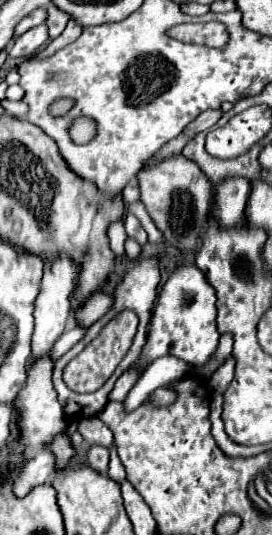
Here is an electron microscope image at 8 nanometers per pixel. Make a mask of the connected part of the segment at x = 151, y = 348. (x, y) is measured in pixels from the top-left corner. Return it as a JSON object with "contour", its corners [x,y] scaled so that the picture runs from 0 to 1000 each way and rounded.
{"contour":[[[721,497],[654,501],[618,527],[603,531],[544,617],[537,647],[500,680],[551,680],[559,673],[632,662],[684,673],[706,684],[757,684],[779,673],[779,662],[801,647],[801,613],[794,613],[794,550],[750,508]]]}

